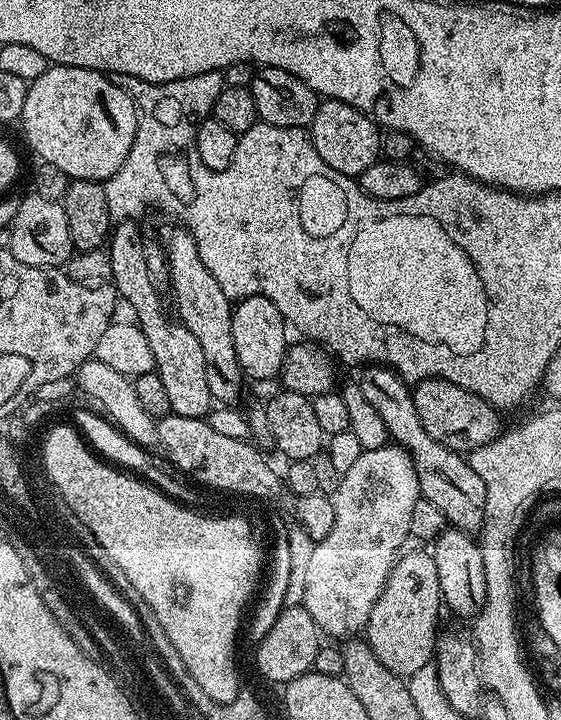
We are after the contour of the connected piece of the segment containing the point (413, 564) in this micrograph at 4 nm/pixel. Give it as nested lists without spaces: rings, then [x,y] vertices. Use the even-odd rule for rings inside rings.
[[[427,551],[407,552],[397,559],[388,575],[378,602],[374,602],[366,629],[367,644],[374,650],[378,662],[382,662],[386,670],[401,678],[414,675],[433,659],[440,608],[442,612],[438,566],[434,566],[434,558]]]

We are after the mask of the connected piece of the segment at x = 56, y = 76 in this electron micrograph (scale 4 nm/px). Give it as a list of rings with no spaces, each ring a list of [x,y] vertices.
[[[52,64],[42,78],[29,83],[26,106],[22,106],[19,123],[24,124],[24,136],[41,161],[58,166],[72,180],[103,182],[126,162],[126,154],[130,154],[130,146],[136,137],[136,118],[136,104],[131,96],[112,83],[105,73]]]

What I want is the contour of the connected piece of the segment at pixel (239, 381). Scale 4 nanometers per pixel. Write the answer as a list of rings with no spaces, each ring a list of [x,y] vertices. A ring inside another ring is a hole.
[[[172,222],[176,224],[164,224],[160,228],[160,240],[164,243],[163,251],[166,253],[166,272],[168,268],[168,276],[172,279],[172,296],[176,299],[176,312],[180,323],[186,326],[186,330],[190,330],[190,334],[194,334],[194,338],[198,338],[198,342],[202,342],[202,355],[206,357],[206,383],[210,385],[210,394],[213,401],[216,402],[236,402],[240,396],[240,387],[246,384],[246,377],[240,363],[238,362],[238,354],[234,354],[234,333],[230,330],[232,325],[233,301],[229,300],[228,295],[224,292],[224,285],[221,277],[216,276],[209,265],[202,262],[202,258],[198,254],[196,240],[192,233],[184,227],[183,223]]]

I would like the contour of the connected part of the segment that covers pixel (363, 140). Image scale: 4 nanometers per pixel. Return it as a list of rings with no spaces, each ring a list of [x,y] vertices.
[[[324,98],[319,101],[317,113],[314,114],[310,125],[310,135],[314,150],[322,154],[322,162],[353,178],[359,178],[380,156],[382,132],[376,121],[340,100]]]

